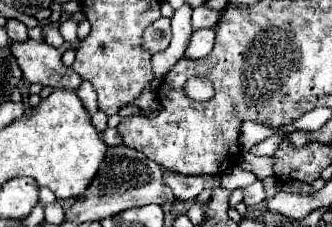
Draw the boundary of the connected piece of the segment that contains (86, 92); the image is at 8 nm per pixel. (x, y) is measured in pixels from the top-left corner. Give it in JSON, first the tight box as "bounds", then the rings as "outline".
{"bounds":[76,82,98,116],"outline":[[[82,82],[82,86],[78,88],[78,92],[76,92],[78,96],[80,96],[80,100],[82,100],[82,104],[84,104],[84,108],[88,110],[88,114],[92,116],[96,110],[98,110],[98,102],[96,102],[96,92],[94,92],[94,88],[92,88],[92,84],[90,82]]]}

